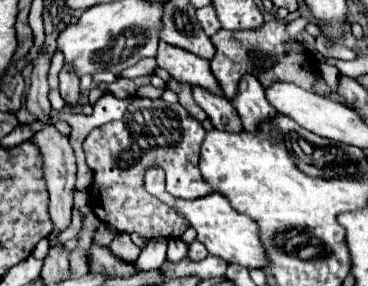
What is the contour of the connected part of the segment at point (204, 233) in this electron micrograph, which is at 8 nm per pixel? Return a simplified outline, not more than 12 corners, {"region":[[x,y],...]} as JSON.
{"region":[[147,169],[147,192],[195,227],[211,255],[261,269],[257,225],[223,195],[191,201],[167,193],[165,173]]}

